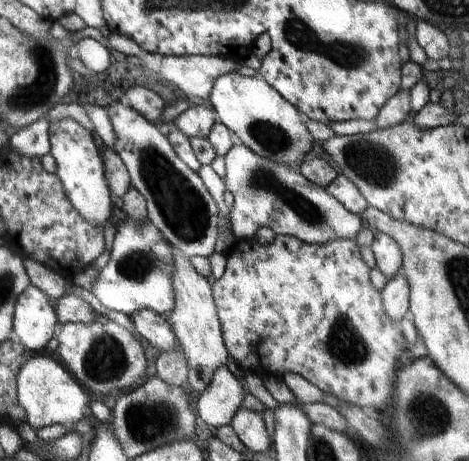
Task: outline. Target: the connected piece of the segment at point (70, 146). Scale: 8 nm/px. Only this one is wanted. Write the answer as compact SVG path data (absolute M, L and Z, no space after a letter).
M63 118L49 122L51 154L57 164L58 178L72 206L90 224L103 228L112 212L110 189L104 176L102 150L94 133L86 130L77 120Z

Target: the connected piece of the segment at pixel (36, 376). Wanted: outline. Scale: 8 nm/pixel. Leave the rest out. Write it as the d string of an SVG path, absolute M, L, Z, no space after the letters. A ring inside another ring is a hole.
M46 354L22 360L17 366L17 397L26 411L24 422L35 431L50 425L70 427L78 422L91 407L90 394L68 372L68 369Z

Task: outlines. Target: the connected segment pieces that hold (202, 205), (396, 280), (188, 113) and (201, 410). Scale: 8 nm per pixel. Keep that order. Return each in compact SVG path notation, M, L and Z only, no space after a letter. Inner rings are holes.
M114 101L106 110L110 114L109 119L117 138L113 150L124 161L131 178L131 186L144 195L149 222L161 232L172 247L180 249L187 257L210 257L216 248L221 218L218 205L200 175L174 152L170 141L167 136L162 135L158 125L146 120L132 107L126 108L120 102Z
M404 272L389 279L381 290L384 310L391 319L400 323L410 308L410 289Z
M191 105L179 117L172 121L172 128L177 132L184 133L187 137L208 136L216 122L214 109L203 105Z
M228 367L216 369L209 387L196 399L196 414L217 429L230 425L236 411L244 400L242 382L228 370Z

